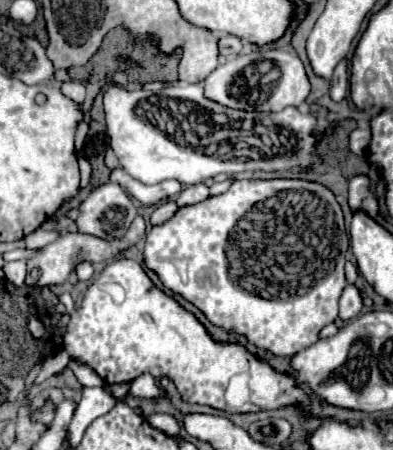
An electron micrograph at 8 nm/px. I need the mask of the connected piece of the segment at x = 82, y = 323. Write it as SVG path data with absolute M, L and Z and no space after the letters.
M127 258L115 260L103 270L99 278L93 280L93 284L89 286L83 298L81 308L77 308L71 314L71 320L67 324L65 350L69 352L71 358L89 364L107 384L125 384L145 372L149 372L153 378L159 378L159 370L161 370L161 376L167 376L175 384L175 388L179 390L185 402L207 404L227 414L229 410L259 412L259 410L277 410L285 406L299 406L301 416L305 420L313 418L311 394L305 388L297 386L295 374L277 372L269 362L259 360L255 354L251 354L245 346L237 342L213 340L211 334L205 330L205 326L197 320L197 316L185 310L175 298L159 290L145 274L141 264L137 264L135 260L127 260Z

